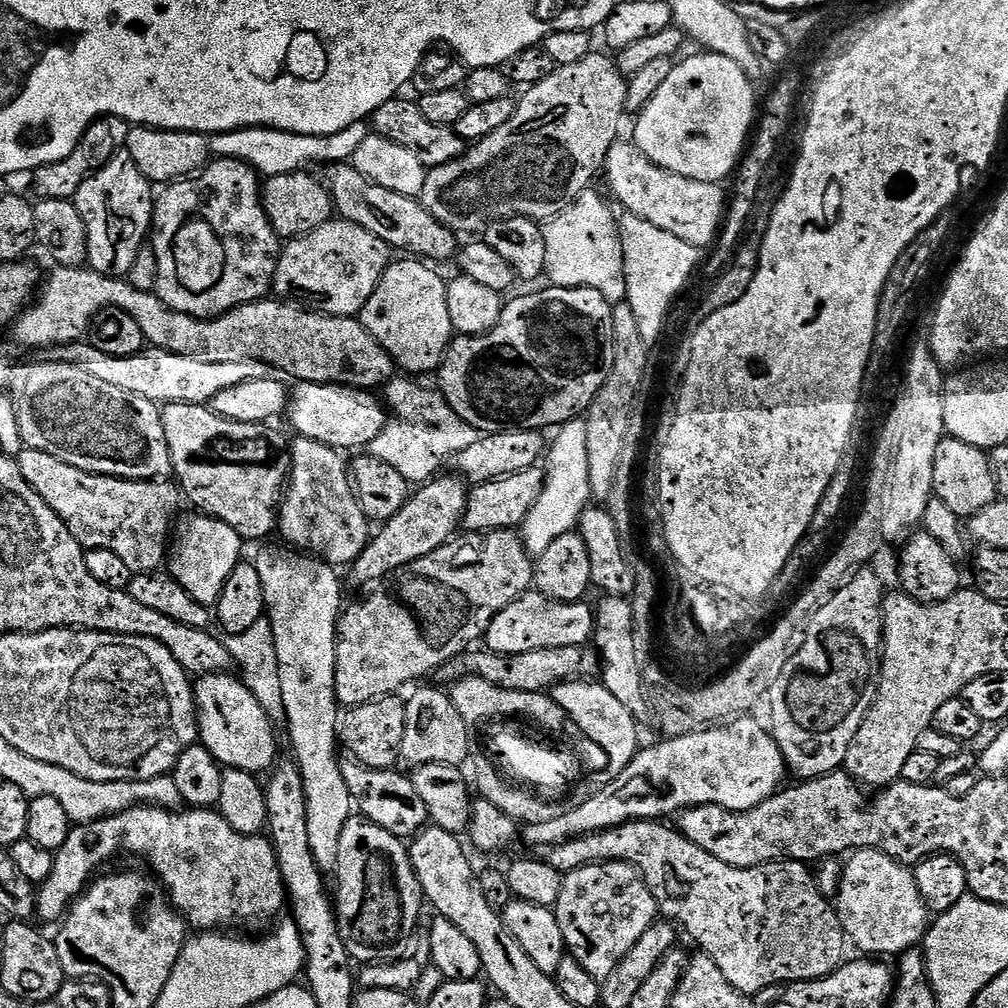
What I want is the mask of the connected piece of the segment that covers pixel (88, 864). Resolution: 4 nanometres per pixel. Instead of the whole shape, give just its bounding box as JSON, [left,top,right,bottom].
[36,804,286,934]

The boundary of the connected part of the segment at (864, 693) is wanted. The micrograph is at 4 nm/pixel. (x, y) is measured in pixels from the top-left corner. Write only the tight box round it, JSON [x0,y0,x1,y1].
[766,570,886,781]

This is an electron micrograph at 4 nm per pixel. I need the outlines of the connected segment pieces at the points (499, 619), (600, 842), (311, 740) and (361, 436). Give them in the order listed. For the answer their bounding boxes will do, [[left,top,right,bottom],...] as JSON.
[[482,590,596,654],[546,820,846,998],[254,544,354,865],[287,384,390,450]]

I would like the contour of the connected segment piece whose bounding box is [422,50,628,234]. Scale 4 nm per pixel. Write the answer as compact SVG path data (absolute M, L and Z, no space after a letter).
M593 50L586 58L582 58L582 62L573 62L570 66L557 66L554 74L550 74L549 77L529 87L523 93L525 96L519 97L514 118L510 118L510 122L506 122L506 126L502 126L499 130L494 130L494 134L490 134L486 138L475 141L460 159L429 171L426 186L422 193L424 207L428 209L430 214L434 214L434 218L438 218L457 234L463 234L463 232L480 234L483 233L487 225L502 220L510 220L513 216L524 216L527 220L537 222L553 220L555 216L562 214L562 210L570 207L573 200L577 200L583 192L589 191L593 187L592 179L601 175L604 159L608 156L612 145L617 143L619 136L616 135L620 132L620 119L625 119L626 116L624 107L626 106L627 89L627 79L616 64L615 59L611 55L609 57L603 56L600 50Z

